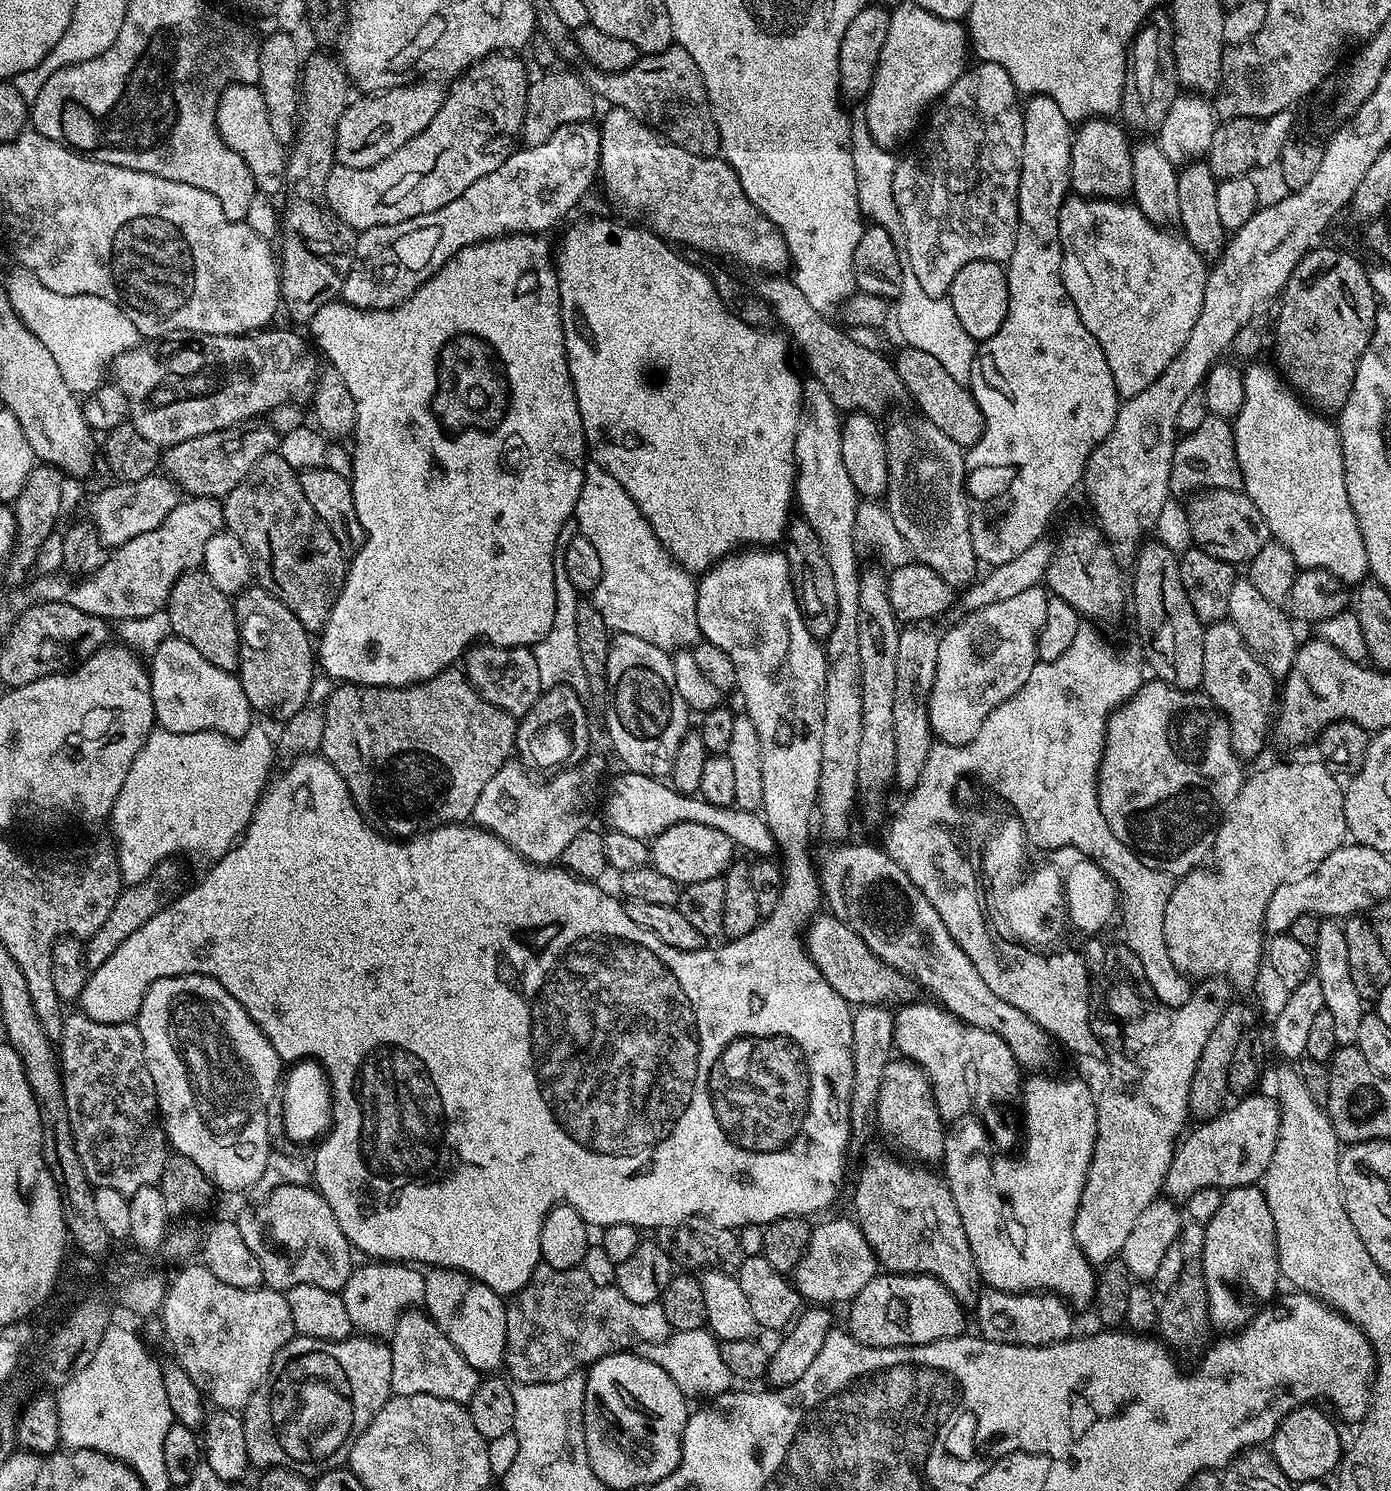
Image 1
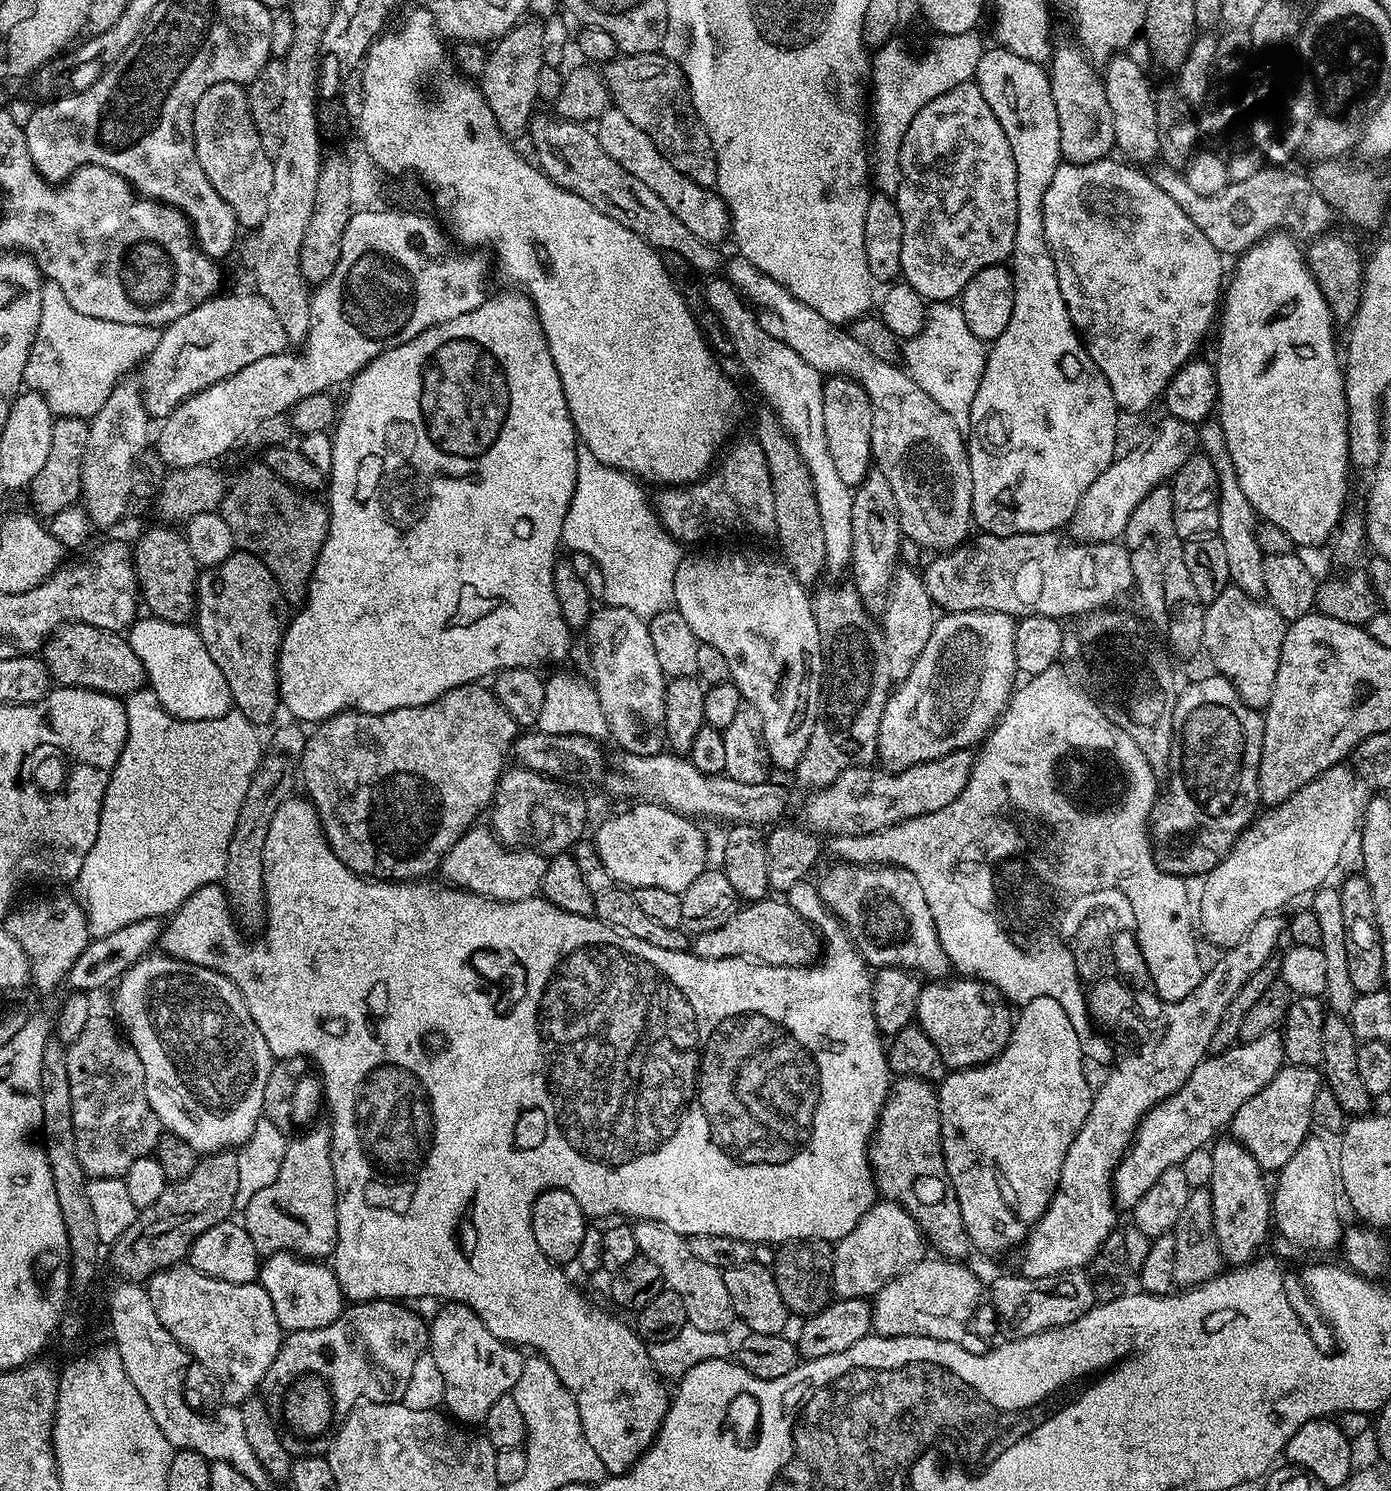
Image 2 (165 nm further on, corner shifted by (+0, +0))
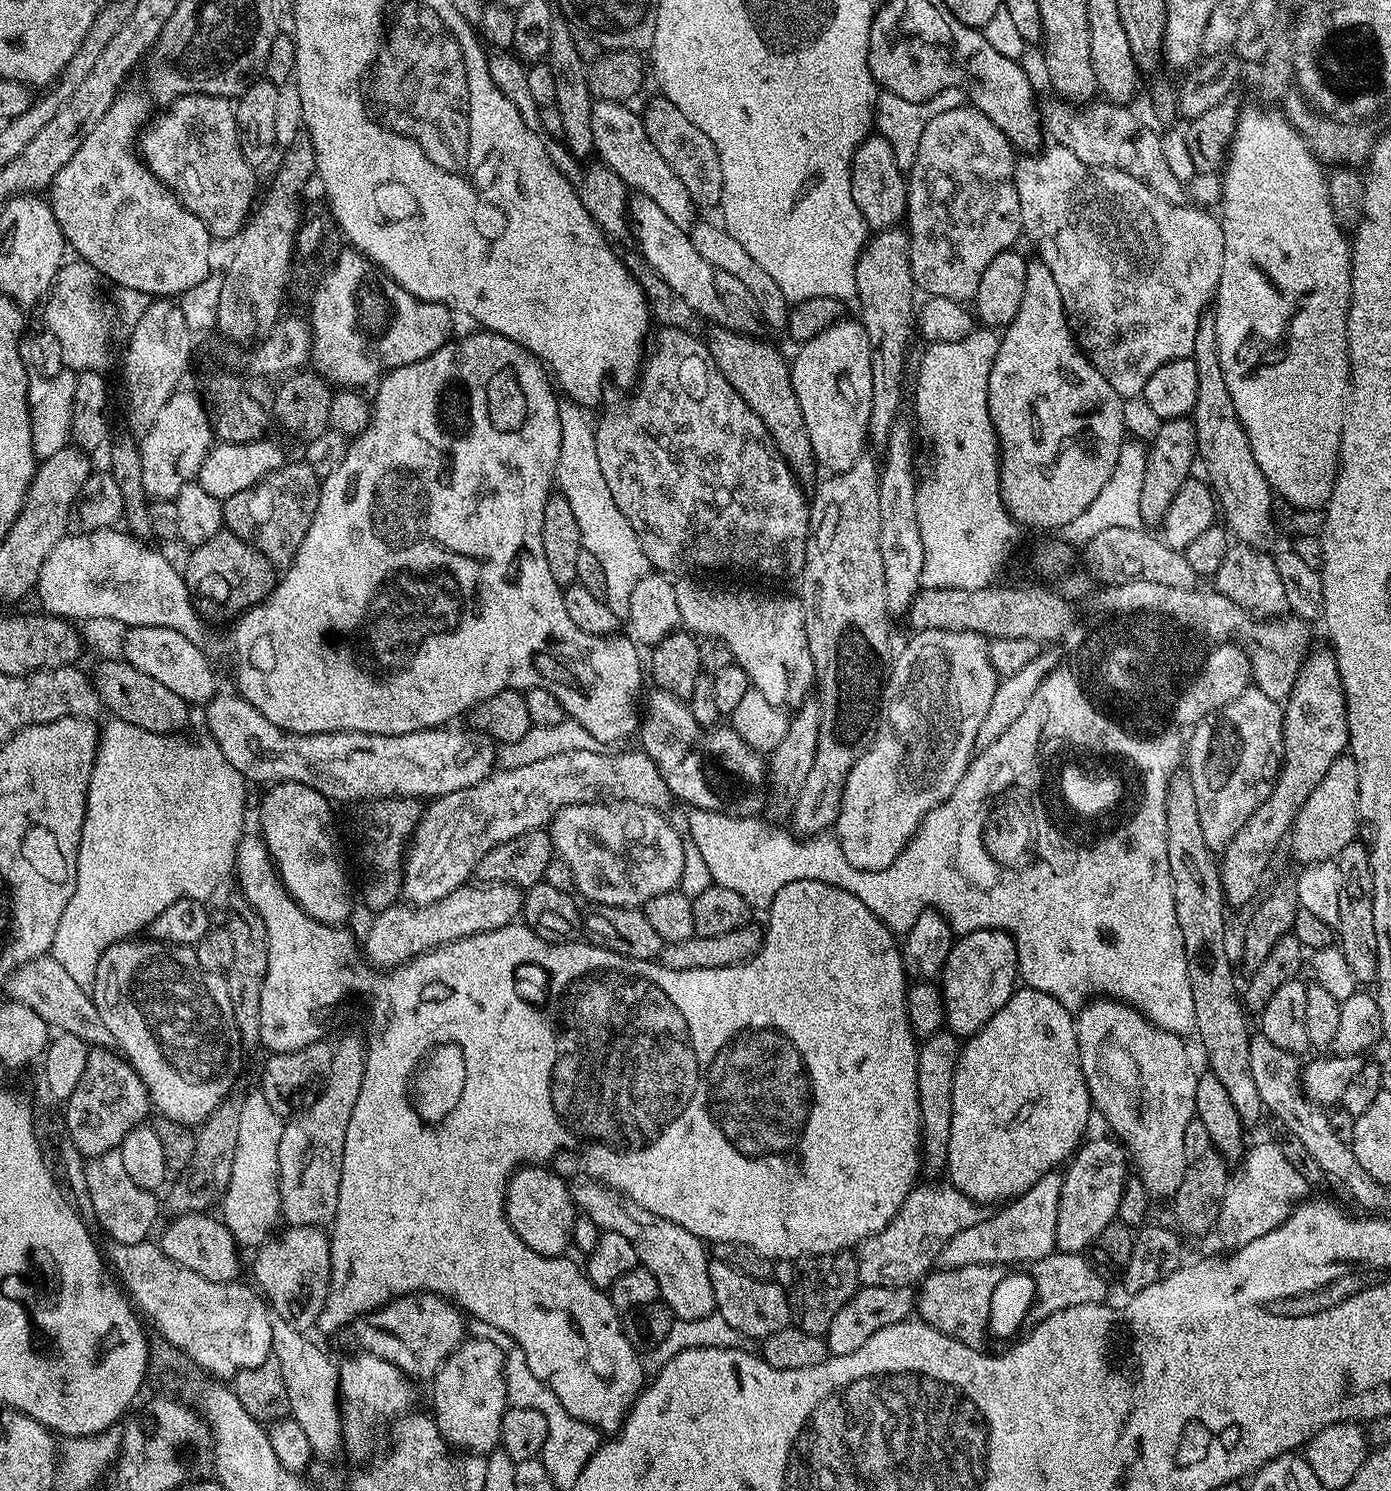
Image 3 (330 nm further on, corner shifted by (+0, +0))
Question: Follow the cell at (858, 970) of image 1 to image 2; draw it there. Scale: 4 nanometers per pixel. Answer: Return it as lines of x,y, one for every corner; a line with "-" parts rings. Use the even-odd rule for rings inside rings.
765,898
745,903
734,915
726,918
722,926
714,930
695,933
691,951
698,958
721,960
722,958
749,959
753,962
782,966
783,968
806,968
821,959
820,936
812,929
809,917
798,914
786,902

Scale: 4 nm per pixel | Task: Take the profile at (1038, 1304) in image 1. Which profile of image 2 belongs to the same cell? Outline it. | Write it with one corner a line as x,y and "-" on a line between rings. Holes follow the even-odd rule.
1077,1270
1075,1272
1059,1272
1046,1278
1026,1278
1019,1274
1000,1276
992,1284
990,1303
997,1314
999,1335
1005,1341
1009,1341
1030,1338
1030,1334
1042,1334
1051,1328
1066,1326
1070,1322
1074,1322
1074,1318
1082,1318
1082,1314
1086,1314
1090,1309
1096,1307
1098,1301
1094,1294
1092,1279
1088,1276
1087,1271

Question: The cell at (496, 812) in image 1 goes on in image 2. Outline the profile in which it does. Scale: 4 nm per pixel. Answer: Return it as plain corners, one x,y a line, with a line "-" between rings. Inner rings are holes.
473,826
462,833
458,842
445,854
442,861
445,881
455,887
486,896
489,900
525,900
537,895
542,886
542,874
546,874
548,860
531,848
510,848
496,839
491,827

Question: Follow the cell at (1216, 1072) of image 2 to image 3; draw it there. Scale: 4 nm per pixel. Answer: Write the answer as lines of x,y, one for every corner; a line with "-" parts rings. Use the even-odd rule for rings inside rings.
1115,1139
1090,1140
1081,1143
1076,1149
1067,1165
1068,1173
1066,1171
1063,1173
1060,1182
1056,1248
1062,1252
1083,1253
1092,1240
1098,1238
1102,1230
1106,1230
1110,1221
1116,1219
1118,1202
1122,1202
1126,1183
1125,1149

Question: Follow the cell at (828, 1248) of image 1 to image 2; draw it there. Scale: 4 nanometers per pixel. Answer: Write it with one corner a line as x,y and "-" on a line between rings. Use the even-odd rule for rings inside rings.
881,1199
840,1240
832,1250
832,1291
839,1299
872,1298
886,1282
910,1270
919,1260
925,1259
924,1231
914,1222
912,1215
901,1204

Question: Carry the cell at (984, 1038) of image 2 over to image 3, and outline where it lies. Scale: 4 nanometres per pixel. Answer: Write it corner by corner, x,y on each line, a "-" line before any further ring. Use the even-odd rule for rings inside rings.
983,928
963,933
953,943
938,983
944,989
947,1031
957,1038
975,1036
1017,991
1016,943
1012,935
1003,928

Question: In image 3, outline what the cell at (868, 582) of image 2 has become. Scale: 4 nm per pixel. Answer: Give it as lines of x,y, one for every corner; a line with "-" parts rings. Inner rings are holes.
899,227
890,228
887,232
877,232
860,251
856,263
855,299
860,300
858,320
872,339
868,440
876,450
886,447
890,430
898,422
900,402
904,398
904,366
908,362
908,339
912,332
914,336
914,305
917,303
918,289
912,277
908,238
907,231

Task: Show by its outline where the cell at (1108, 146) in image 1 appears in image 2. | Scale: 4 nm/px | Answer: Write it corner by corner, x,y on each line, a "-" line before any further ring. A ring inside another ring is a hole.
1057,43
1050,57
1054,110
1058,110
1060,155
1070,164
1089,164
1105,159
1111,153
1108,151
1116,148
1114,118
1110,118
1110,102
1106,102
1106,90
1097,65
1083,48
1072,44

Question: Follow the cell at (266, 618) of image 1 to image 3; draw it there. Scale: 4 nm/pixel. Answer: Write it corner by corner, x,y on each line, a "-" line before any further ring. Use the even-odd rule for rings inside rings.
222,530
206,542
191,549
188,561
182,564
184,585
192,595
192,603
205,621
220,620
224,608
231,614
247,612
255,604
261,604
276,587
277,569
233,532

